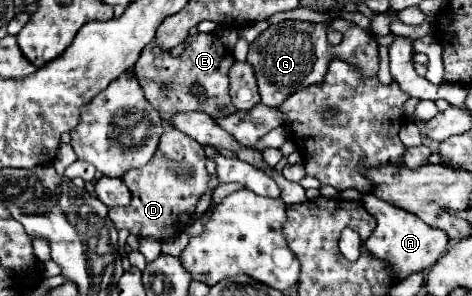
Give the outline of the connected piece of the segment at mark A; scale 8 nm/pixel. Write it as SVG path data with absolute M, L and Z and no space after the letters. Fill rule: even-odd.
M366 194L362 198L362 202L364 202L364 208L368 210L368 214L372 214L376 218L376 228L374 228L372 236L364 242L364 246L376 258L382 258L392 266L396 280L402 280L412 272L430 268L446 252L448 236L444 234L444 230L428 226L420 218L416 218L416 214L408 214L406 210L392 206L390 202L376 198L374 194Z

